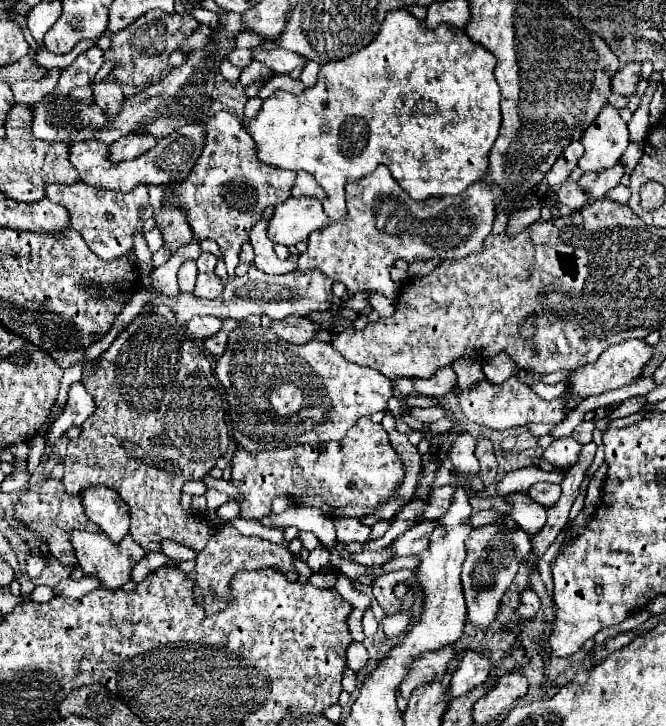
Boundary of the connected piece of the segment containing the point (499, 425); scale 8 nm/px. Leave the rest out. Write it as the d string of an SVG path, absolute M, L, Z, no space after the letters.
M510 377L500 385L494 385L482 379L470 389L462 389L460 385L454 385L454 393L466 417L490 429L510 429L510 427L520 427L526 423L560 423L568 413L564 409L564 397L556 401L544 401L528 385L520 383L516 377Z

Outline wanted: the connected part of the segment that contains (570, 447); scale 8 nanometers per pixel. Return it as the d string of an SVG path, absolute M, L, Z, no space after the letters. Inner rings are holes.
M562 437L556 439L548 449L544 449L544 459L548 459L554 469L568 469L578 461L580 449L582 445L578 441L574 441L572 437Z

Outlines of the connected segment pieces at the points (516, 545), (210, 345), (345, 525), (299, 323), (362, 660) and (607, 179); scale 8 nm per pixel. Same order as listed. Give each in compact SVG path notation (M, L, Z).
M504 521L478 527L470 533L466 539L466 549L468 557L462 565L461 581L464 587L464 599L466 599L466 609L468 609L468 621L474 627L488 629L498 613L500 601L504 593L508 591L518 565L522 557L530 551L530 537L526 531L510 531Z
M218 331L216 335L212 335L212 337L208 337L208 339L204 341L204 347L206 347L214 357L218 357L218 355L222 355L222 351L226 351L226 343L228 343L228 331Z
M334 519L334 525L336 525L336 537L344 543L356 539L362 539L364 543L370 539L370 527L358 523L358 519Z
M290 317L290 319L282 319L282 321L272 321L270 323L270 329L290 341L290 343L296 343L296 345L302 345L302 343L308 343L312 337L314 337L314 323L310 319L298 319L298 317Z
M353 642L347 649L346 660L349 667L358 673L363 667L366 666L369 660L369 654L362 643Z
M618 163L616 167L608 169L608 171L600 171L600 173L584 173L578 181L580 189L590 197L590 203L604 197L612 187L618 185L620 177L622 177L624 169L622 165Z

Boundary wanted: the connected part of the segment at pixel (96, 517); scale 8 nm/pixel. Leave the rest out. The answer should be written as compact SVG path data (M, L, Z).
M90 485L80 491L80 497L90 521L94 521L114 543L128 533L128 507L114 489L106 485Z

